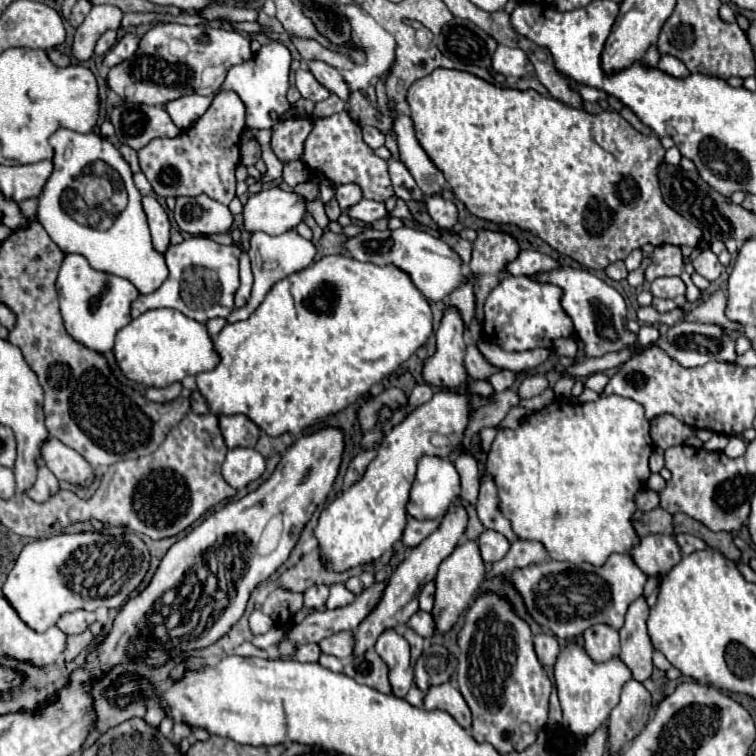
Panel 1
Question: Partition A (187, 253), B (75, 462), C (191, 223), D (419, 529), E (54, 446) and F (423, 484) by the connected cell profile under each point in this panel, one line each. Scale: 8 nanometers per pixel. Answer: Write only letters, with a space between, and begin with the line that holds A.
A
B E
C
D
F

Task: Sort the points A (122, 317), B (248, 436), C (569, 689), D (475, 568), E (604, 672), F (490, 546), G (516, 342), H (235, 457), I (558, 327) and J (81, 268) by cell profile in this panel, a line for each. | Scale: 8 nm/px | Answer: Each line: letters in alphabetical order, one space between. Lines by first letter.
A J
B
C E
D
F
G I
H

